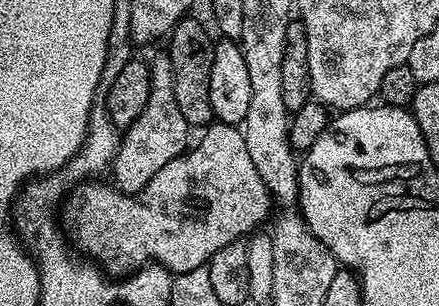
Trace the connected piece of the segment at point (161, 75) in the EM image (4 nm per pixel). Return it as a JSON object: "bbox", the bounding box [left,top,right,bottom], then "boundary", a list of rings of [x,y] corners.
{"bbox":[112,55,192,193],"boundary":[[[162,55],[149,62],[150,90],[148,103],[144,103],[144,111],[130,125],[125,126],[118,142],[118,152],[112,162],[114,171],[113,184],[124,193],[138,193],[160,171],[160,167],[172,163],[180,154],[186,152],[188,142],[186,136],[192,133],[192,127],[180,115],[180,106],[176,104],[176,91],[172,79],[172,63],[169,56]]]}

